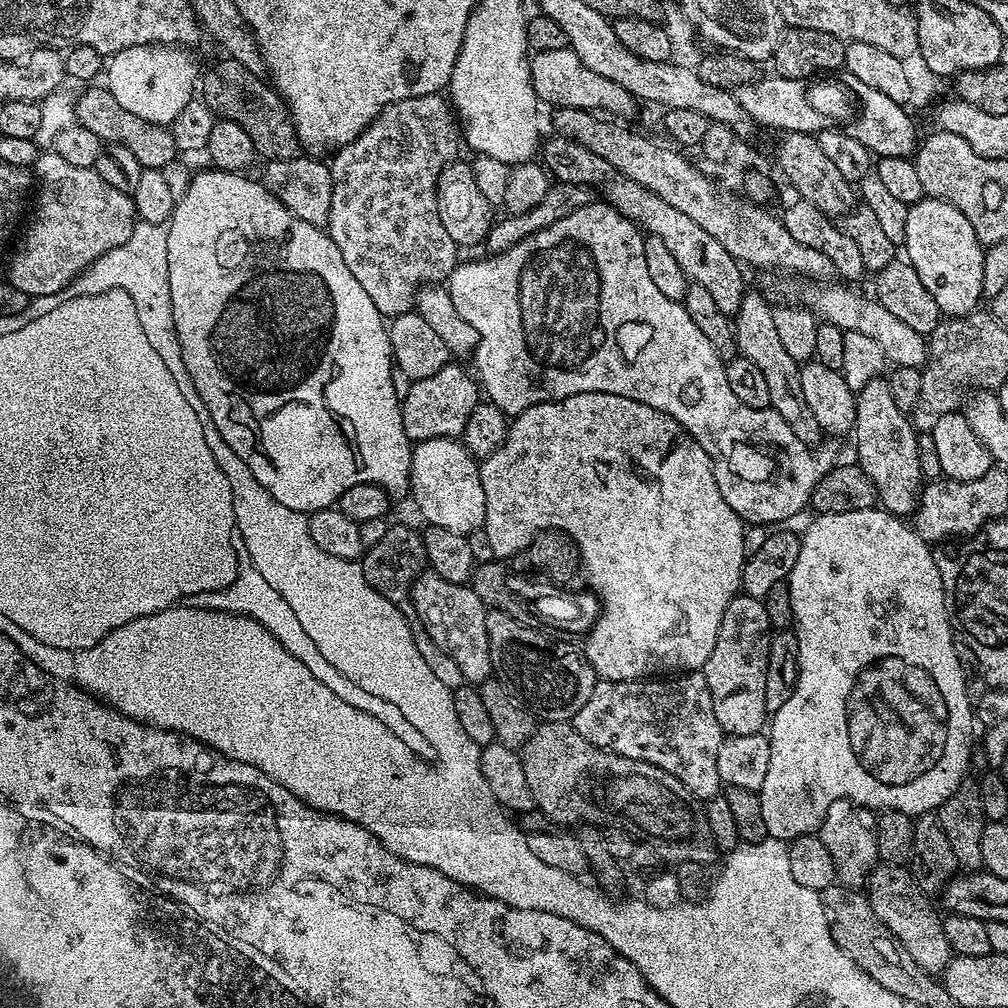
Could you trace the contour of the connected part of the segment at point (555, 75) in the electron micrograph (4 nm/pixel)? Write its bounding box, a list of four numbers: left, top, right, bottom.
[531,46,638,116]

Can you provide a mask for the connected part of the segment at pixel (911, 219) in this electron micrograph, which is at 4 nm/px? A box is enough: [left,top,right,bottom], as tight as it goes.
[902,198,986,317]

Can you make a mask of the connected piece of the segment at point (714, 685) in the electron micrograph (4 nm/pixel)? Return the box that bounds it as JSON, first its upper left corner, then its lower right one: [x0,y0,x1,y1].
[702,594,774,734]

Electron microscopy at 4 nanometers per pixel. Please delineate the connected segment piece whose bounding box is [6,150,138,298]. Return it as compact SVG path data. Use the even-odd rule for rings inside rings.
M55 150L41 151L34 165L34 184L36 192L36 205L32 208L32 217L20 236L20 241L11 249L12 261L8 264L6 279L13 284L22 294L33 298L50 294L58 294L67 284L71 284L81 272L86 271L90 265L102 254L122 246L126 238L138 223L136 203L131 195L122 190L114 190L107 182L96 173L95 168L79 168L70 166L70 162L56 153Z

